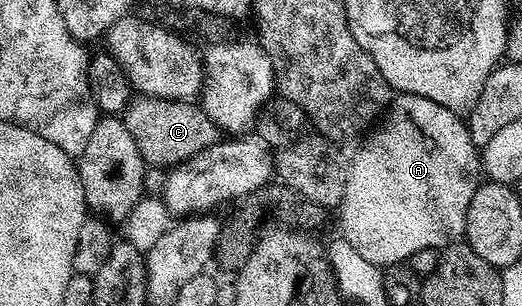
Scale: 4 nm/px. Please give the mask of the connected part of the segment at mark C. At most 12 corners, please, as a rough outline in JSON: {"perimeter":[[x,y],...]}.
{"perimeter":[[132,98],[143,162],[174,169],[221,135],[202,106]]}

